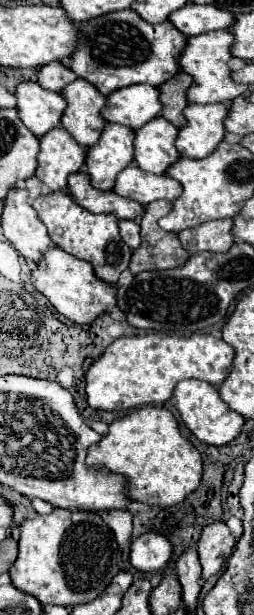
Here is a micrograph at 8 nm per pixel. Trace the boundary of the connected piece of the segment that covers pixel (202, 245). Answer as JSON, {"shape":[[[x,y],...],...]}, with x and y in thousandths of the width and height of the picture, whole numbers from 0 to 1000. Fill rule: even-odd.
{"shape":[[[827,358],[803,361],[795,367],[764,367],[740,374],[717,374],[701,380],[709,393],[724,397],[724,407],[748,413],[772,410],[898,410],[906,400],[921,397],[913,384],[913,358]]]}

